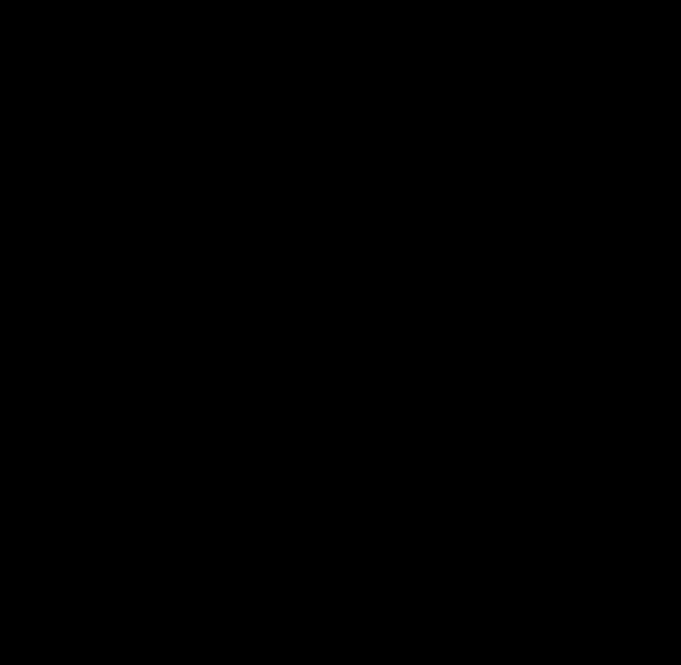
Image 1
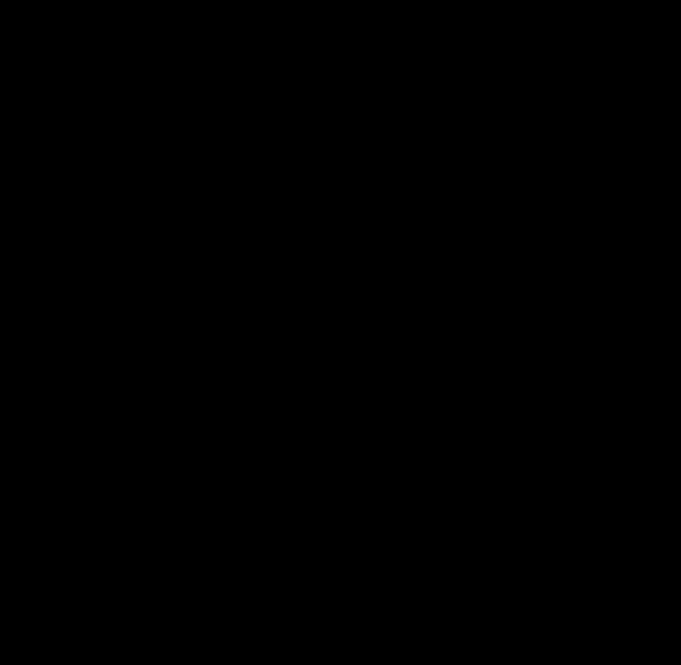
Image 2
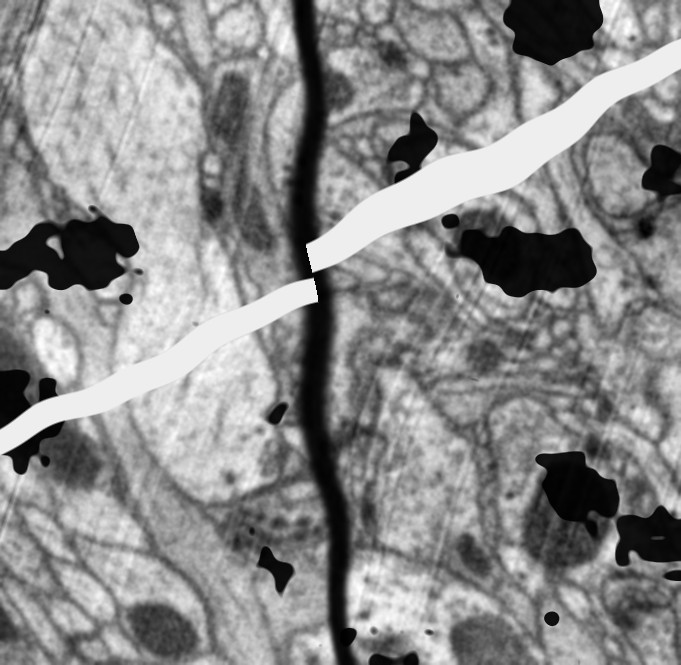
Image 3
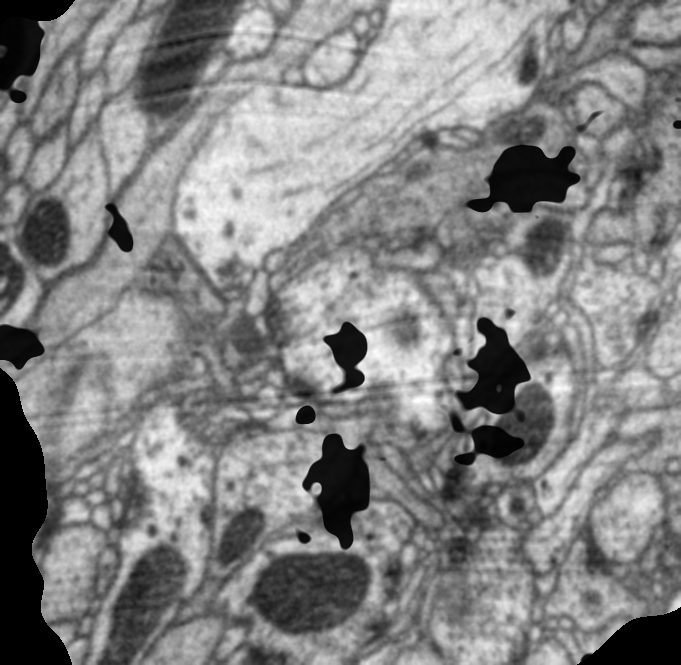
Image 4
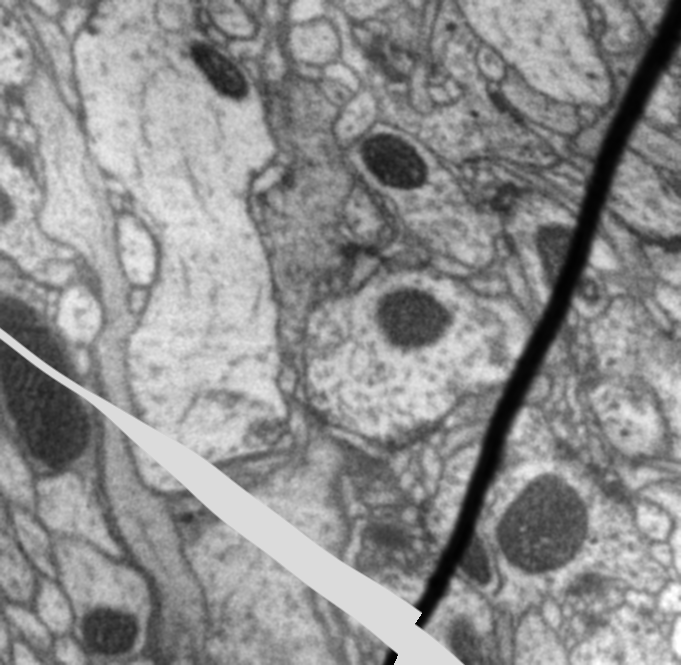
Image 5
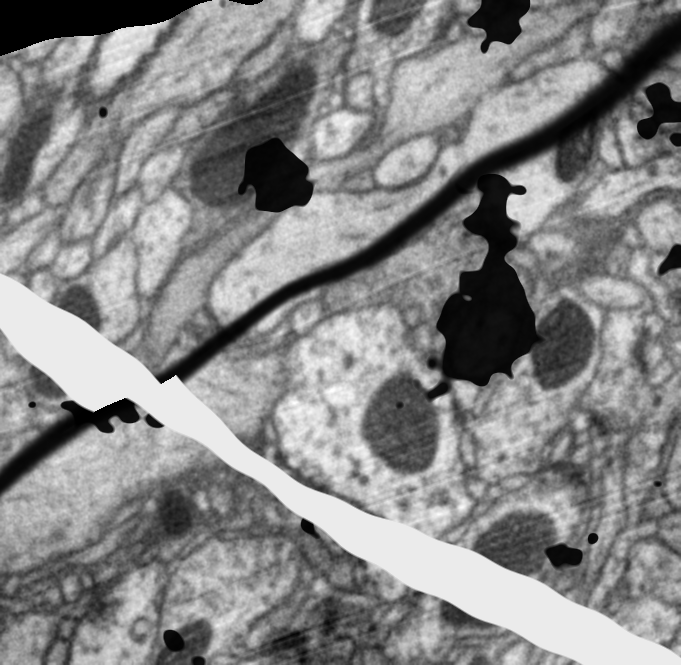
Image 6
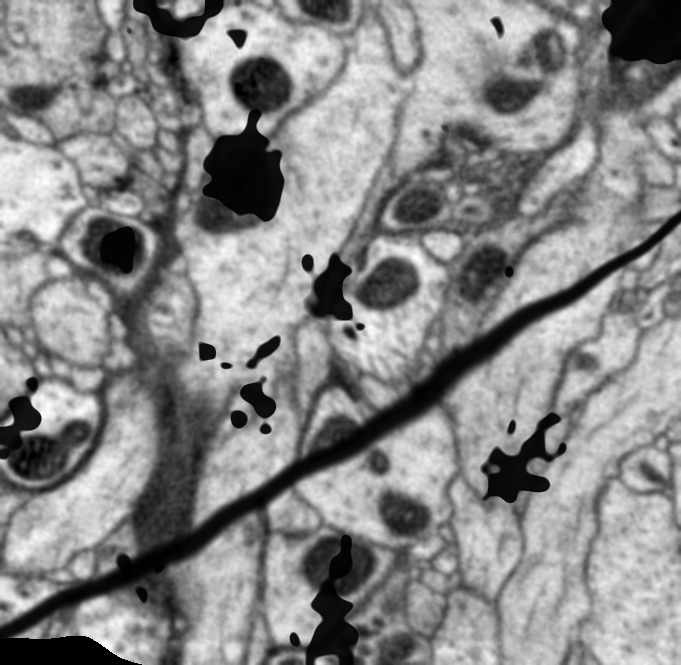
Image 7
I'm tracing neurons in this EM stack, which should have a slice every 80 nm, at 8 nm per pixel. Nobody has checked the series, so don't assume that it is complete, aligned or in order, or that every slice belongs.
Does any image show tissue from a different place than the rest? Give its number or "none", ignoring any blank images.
7

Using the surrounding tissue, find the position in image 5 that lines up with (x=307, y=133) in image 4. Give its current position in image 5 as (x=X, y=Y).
(x=199, y=308)

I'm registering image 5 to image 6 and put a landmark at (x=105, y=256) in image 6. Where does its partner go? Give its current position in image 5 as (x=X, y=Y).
(x=73, y=587)

